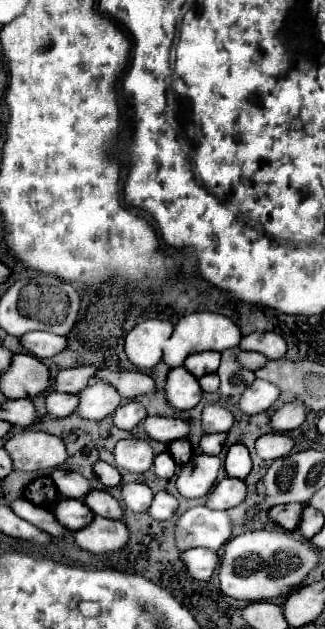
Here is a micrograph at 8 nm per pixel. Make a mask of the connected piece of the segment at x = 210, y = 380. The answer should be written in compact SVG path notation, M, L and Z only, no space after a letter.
M206 374L200 378L200 386L204 392L216 392L220 386L220 378L218 374Z

